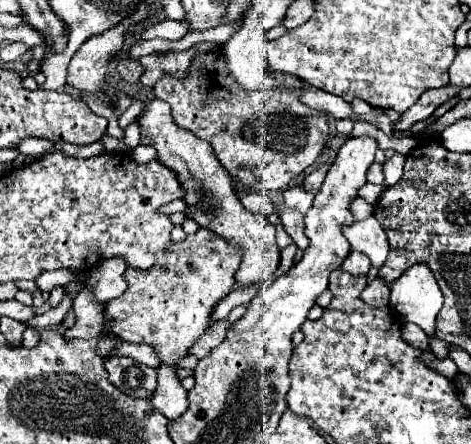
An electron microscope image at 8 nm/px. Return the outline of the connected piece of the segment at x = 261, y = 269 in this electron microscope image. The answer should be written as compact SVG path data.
M158 99L148 101L142 115L138 117L138 123L140 123L140 133L142 133L140 143L154 147L158 151L156 159L162 165L170 167L170 171L178 175L178 183L182 183L182 187L186 189L184 201L188 205L190 217L200 227L206 227L212 233L226 239L228 243L234 243L240 247L242 263L234 277L236 283L240 287L256 285L256 283L266 281L270 275L274 275L280 265L280 249L274 239L274 225L264 215L246 211L242 207L240 199L234 195L232 179L218 165L218 159L210 143L196 137L192 131L178 127L172 119L172 111L166 101L158 101Z

